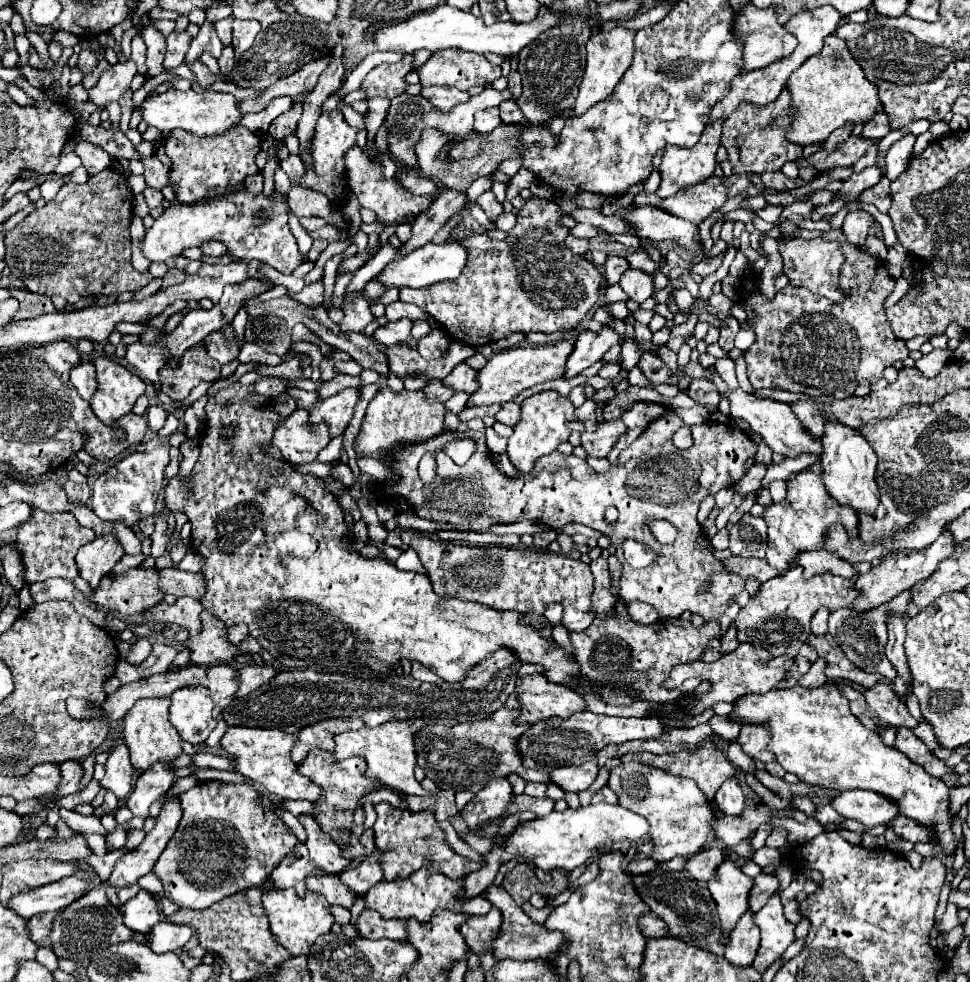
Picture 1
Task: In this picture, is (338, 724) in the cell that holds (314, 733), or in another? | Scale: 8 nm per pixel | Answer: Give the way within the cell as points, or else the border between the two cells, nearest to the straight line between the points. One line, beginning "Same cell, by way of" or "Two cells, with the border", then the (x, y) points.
Same cell, by way of (319, 728)

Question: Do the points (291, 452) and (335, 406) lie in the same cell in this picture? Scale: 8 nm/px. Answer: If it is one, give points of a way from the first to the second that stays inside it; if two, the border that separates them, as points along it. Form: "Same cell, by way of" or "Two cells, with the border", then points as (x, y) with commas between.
Two cells, with the border (305, 409), (309, 413), (310, 423), (313, 423), (314, 425), (319, 425), (322, 423), (327, 424), (328, 431), (330, 431), (330, 437), (332, 439)

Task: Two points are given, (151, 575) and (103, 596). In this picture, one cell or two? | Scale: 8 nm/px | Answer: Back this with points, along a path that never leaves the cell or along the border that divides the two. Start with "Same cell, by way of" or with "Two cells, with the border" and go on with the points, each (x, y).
Same cell, by way of (128, 582)

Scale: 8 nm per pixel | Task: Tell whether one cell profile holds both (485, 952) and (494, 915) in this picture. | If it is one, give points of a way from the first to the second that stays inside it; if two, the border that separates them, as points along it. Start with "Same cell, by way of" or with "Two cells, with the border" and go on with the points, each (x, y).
Same cell, by way of (486, 934)

